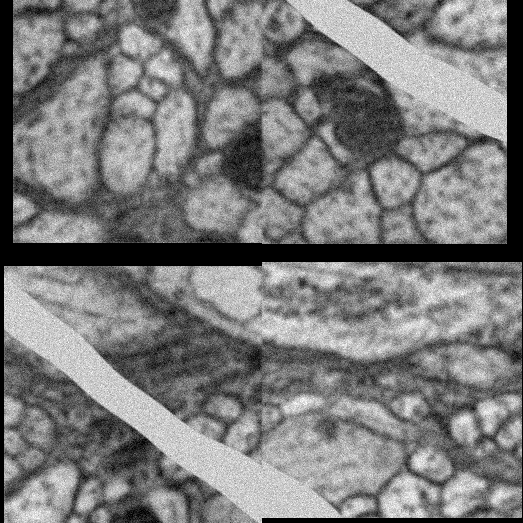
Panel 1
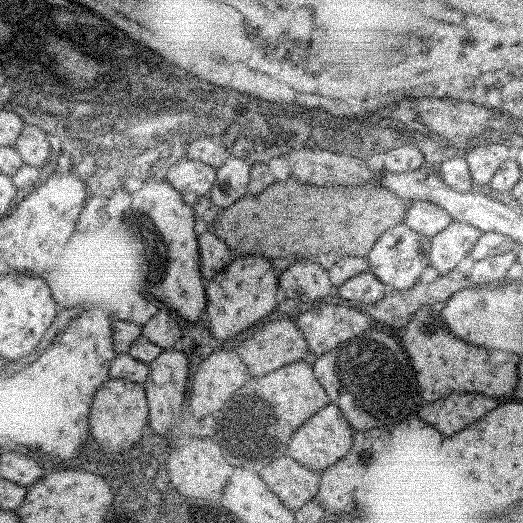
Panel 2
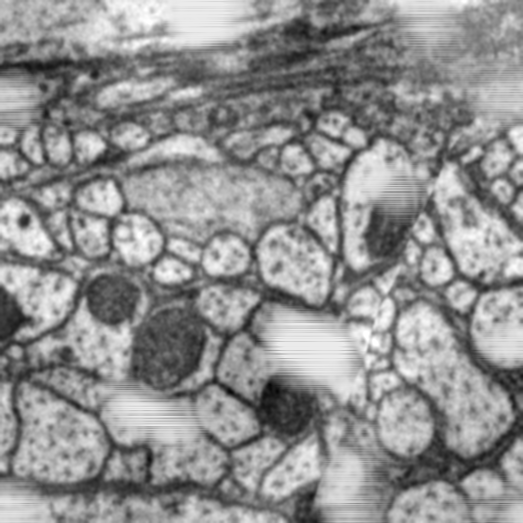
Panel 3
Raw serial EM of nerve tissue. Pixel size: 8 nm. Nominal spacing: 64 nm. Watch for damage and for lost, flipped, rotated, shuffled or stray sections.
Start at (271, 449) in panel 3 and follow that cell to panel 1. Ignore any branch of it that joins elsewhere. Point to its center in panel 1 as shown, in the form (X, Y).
(268, 209)

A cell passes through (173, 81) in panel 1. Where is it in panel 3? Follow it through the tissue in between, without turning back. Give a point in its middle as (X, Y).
(365, 304)

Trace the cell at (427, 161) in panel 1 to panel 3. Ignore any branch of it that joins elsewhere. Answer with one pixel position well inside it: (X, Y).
(90, 393)

